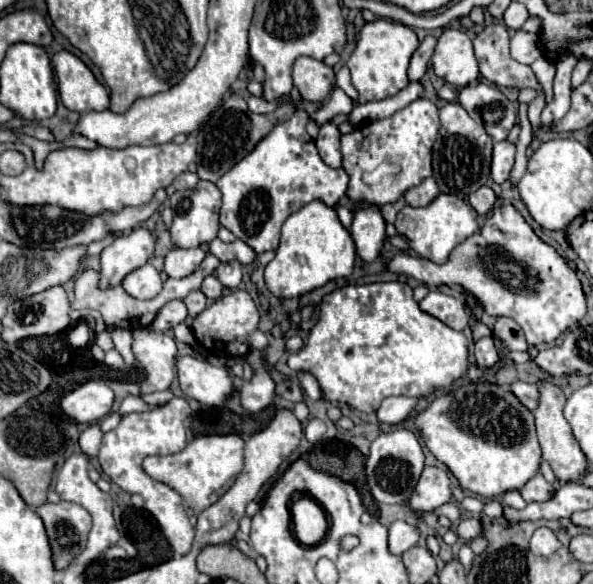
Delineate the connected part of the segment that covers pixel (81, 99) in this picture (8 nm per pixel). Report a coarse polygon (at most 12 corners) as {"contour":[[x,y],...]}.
{"contour":[[71,51],[53,55],[71,111],[105,111],[109,95]]}

